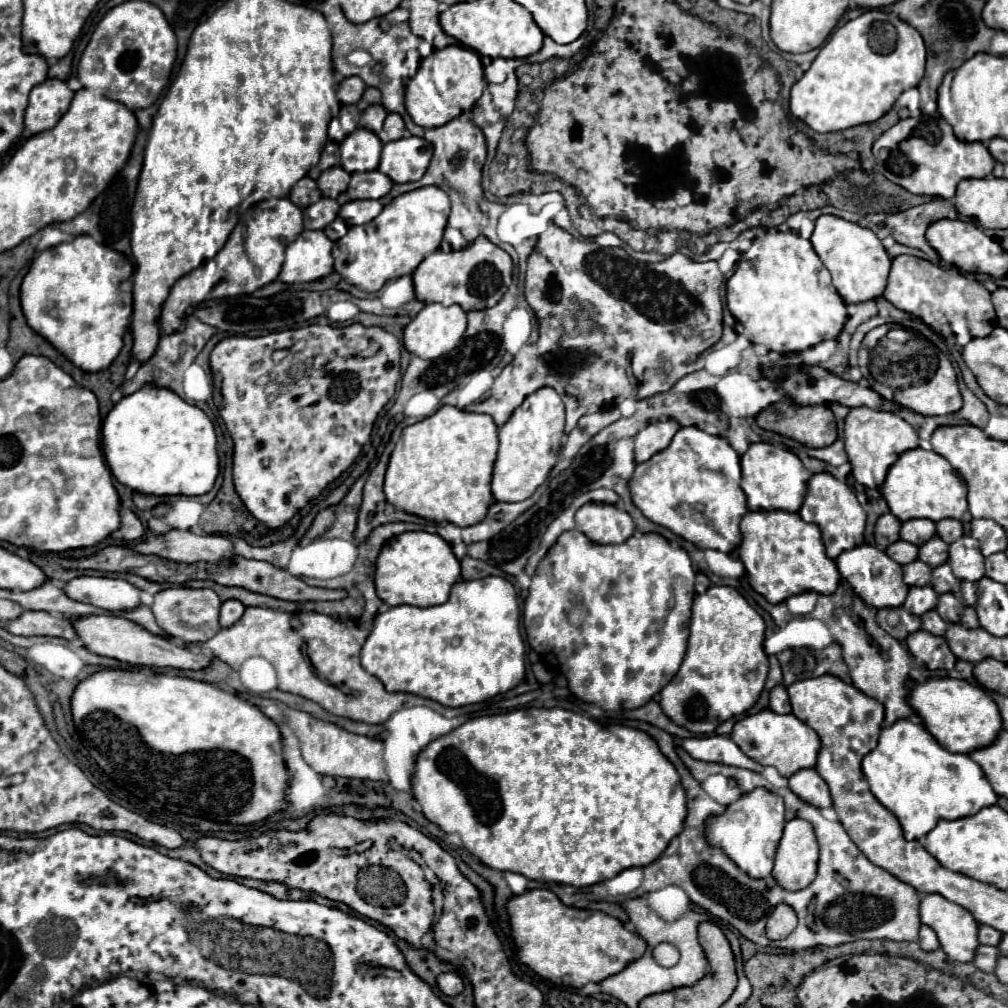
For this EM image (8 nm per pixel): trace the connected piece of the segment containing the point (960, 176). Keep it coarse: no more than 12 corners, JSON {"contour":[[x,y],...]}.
{"contour":[[943,118],[899,120],[873,144],[877,170],[913,194],[953,198],[993,172],[981,142]]}

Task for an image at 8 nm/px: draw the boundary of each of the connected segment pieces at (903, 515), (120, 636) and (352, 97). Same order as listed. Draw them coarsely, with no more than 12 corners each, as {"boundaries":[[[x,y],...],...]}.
{"boundaries":[[[913,448],[881,486],[891,514],[961,518],[963,478],[937,452]],[[127,618],[71,624],[89,652],[131,666],[201,670],[211,656]],[[351,76],[339,84],[341,104],[357,104],[365,82]]]}

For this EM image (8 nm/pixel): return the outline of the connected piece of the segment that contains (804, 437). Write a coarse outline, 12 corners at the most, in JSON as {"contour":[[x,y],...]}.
{"contour":[[789,398],[759,412],[763,430],[809,448],[837,440],[827,406],[795,408]]}

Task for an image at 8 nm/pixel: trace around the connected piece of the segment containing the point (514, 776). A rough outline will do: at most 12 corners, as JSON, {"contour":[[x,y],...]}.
{"contour":[[470,718],[417,756],[485,866],[585,888],[683,830],[643,730]]}

